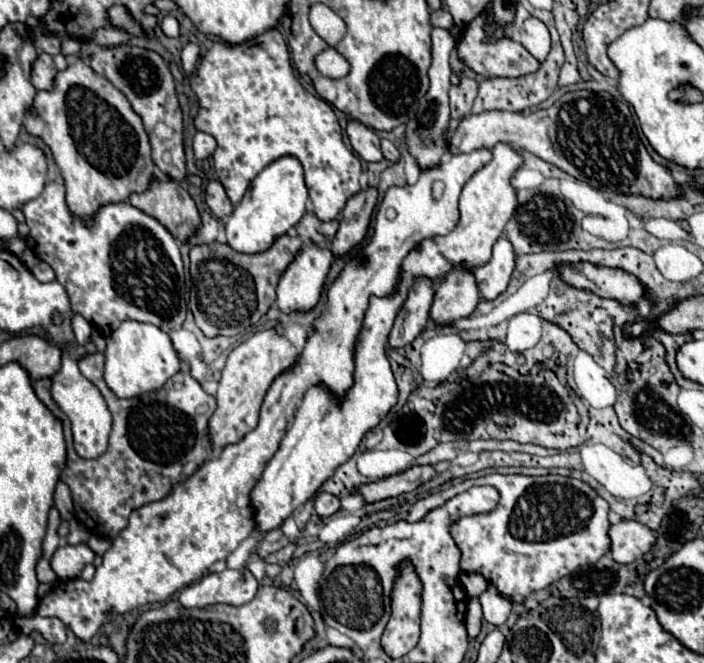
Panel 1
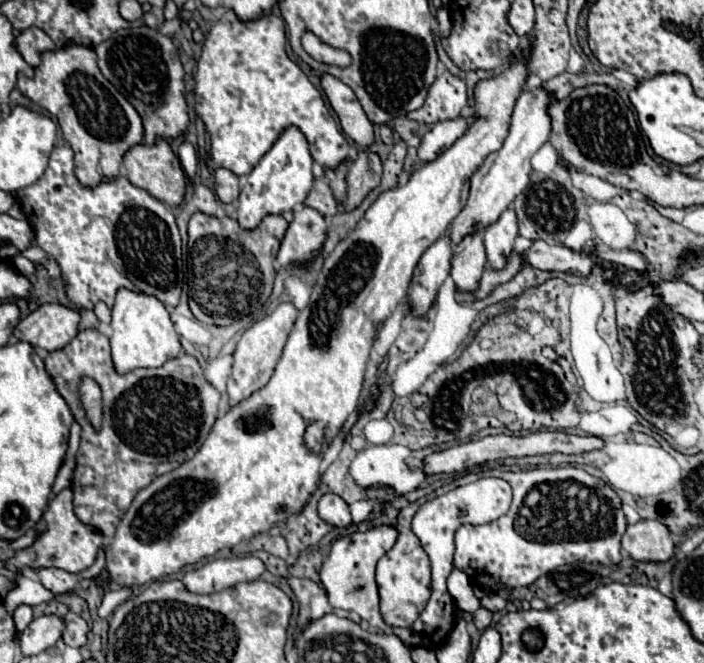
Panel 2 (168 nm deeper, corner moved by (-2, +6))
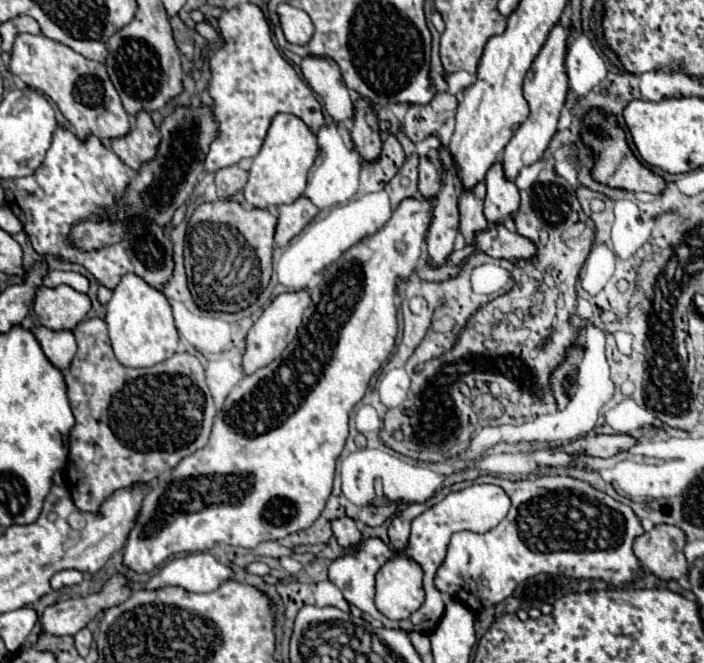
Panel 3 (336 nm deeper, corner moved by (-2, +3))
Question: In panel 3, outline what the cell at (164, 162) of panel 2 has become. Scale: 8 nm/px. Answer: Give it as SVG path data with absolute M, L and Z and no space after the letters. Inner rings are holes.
M141 111L135 119L135 127L121 139L111 139L113 153L133 171L139 171L141 165L153 161L161 143L159 129L153 125L151 115Z

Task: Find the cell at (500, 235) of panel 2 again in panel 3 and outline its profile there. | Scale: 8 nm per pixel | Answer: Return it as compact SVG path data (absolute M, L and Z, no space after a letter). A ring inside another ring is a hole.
M493 165L485 177L487 197L485 197L485 219L489 225L501 225L507 219L515 219L519 211L519 191L513 181L501 177L501 165Z

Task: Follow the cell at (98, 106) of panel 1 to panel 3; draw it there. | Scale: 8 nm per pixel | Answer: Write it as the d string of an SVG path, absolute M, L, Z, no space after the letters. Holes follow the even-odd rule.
M23 33L15 39L9 69L25 83L25 87L41 91L53 99L81 141L95 135L107 143L109 139L125 137L131 131L129 115L125 113L119 93L115 91L103 63L89 61L73 49L47 39L45 35Z

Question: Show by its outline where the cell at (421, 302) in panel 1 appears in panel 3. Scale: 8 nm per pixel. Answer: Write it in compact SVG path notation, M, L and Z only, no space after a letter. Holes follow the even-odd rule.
M445 169L443 187L437 195L435 215L427 237L427 263L431 267L443 267L447 257L453 253L453 243L459 231L459 207L457 189L453 181L453 171Z

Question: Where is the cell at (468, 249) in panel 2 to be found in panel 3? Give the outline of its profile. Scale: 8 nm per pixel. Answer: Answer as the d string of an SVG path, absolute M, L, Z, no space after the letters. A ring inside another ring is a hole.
M479 183L473 191L465 191L459 197L459 213L461 213L459 231L467 245L475 245L475 235L487 229L481 193L485 193L485 183Z

